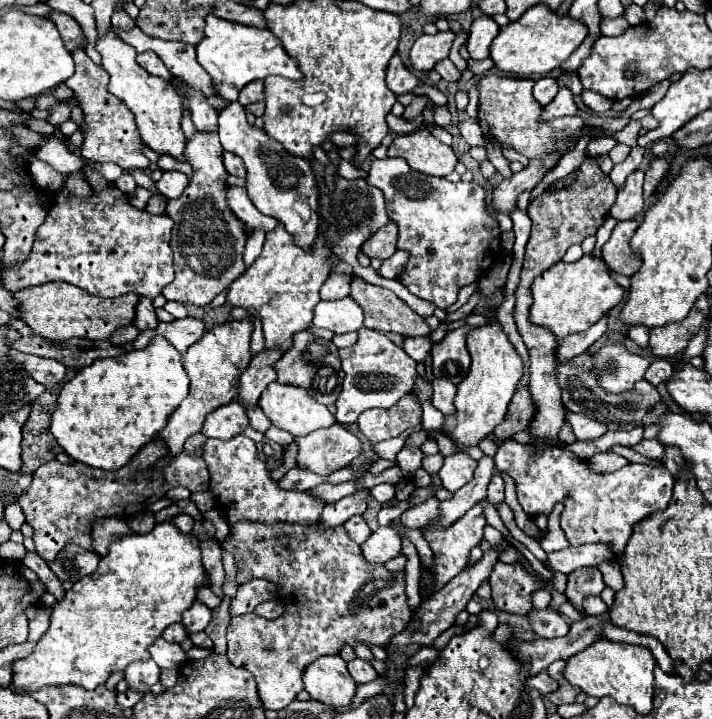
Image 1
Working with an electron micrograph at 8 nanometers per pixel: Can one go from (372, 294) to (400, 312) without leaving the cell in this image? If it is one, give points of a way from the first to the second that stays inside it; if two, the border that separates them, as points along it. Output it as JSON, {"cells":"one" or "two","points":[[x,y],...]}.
{"cells":"one","points":[[386,304]]}

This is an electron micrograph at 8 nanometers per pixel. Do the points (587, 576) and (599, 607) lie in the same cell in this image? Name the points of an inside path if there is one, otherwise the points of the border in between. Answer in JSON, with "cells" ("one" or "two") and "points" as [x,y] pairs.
{"cells":"two","points":[[583,610],[583,602],[585,601],[586,597],[600,596]]}

